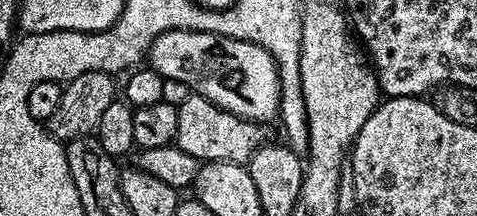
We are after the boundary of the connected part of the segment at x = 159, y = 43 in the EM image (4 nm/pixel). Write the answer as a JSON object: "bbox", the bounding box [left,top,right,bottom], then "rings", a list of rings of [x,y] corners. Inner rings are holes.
{"bbox":[148,29,282,123],"rings":[[[187,29],[164,31],[152,43],[148,65],[161,77],[184,83],[191,94],[208,99],[245,121],[266,123],[270,116],[277,114],[282,98],[282,84],[272,55],[256,43],[224,35]]]}

